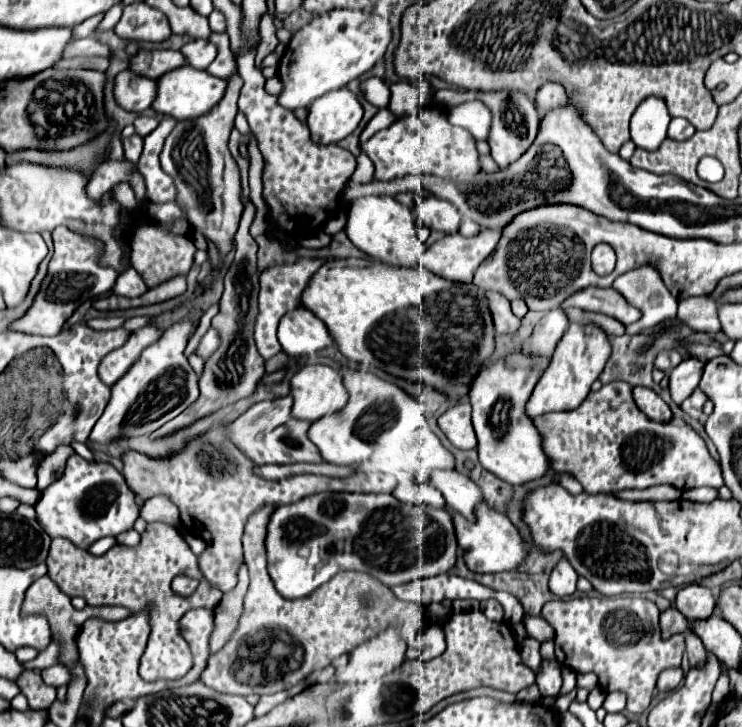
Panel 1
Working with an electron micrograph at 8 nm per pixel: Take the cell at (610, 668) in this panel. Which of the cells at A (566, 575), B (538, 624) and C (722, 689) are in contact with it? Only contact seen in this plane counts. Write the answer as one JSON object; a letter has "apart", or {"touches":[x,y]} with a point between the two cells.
{"A":{"touches":[567,597]},"B":{"touches":[549,624]},"C":"apart"}

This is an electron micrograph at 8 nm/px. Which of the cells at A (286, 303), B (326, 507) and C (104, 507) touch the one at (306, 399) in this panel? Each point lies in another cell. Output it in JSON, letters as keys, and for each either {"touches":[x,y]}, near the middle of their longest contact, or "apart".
{"A":"apart","B":"apart","C":"apart"}

